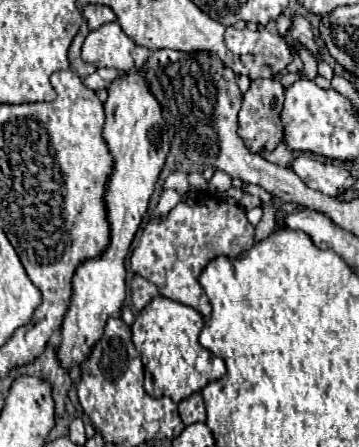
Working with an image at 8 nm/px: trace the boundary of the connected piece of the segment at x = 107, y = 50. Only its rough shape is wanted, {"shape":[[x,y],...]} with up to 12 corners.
{"shape":[[118,22],[92,30],[82,60],[130,72],[136,44]]}

